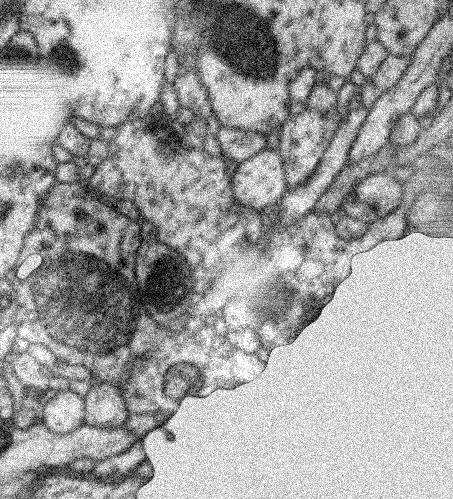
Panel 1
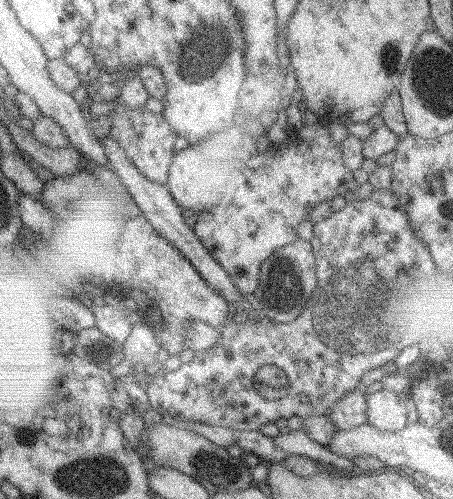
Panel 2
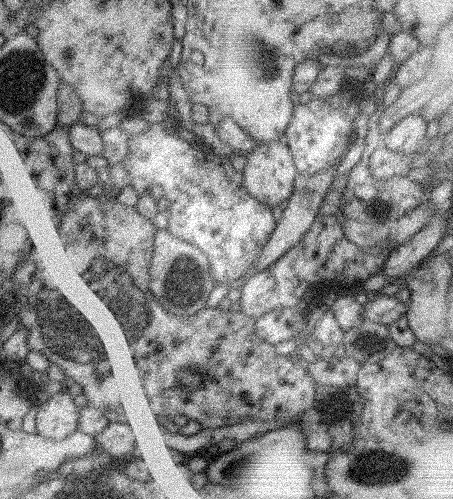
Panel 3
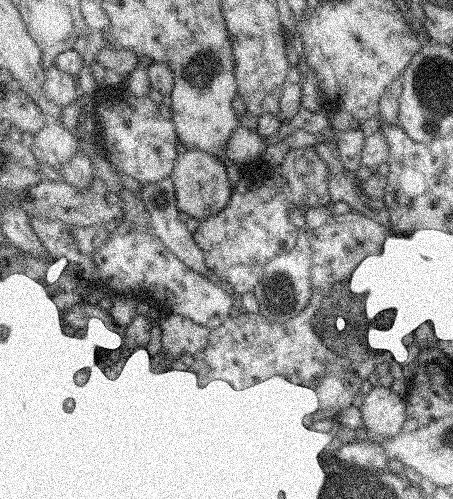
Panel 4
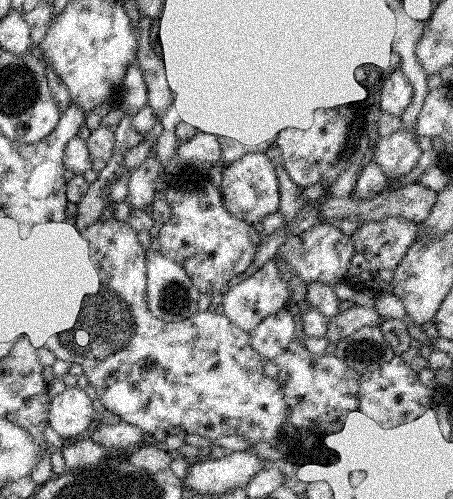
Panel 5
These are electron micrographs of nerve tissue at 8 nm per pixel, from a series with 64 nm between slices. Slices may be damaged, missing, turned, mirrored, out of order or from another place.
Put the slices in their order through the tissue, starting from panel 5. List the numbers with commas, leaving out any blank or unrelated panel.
5, 4, 3, 2, 1

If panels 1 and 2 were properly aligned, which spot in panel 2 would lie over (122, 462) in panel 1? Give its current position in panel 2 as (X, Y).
(330, 462)

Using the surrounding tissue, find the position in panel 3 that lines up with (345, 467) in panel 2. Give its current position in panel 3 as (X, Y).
(97, 473)

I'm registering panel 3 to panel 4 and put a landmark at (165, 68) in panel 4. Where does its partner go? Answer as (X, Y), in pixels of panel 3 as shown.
(293, 65)

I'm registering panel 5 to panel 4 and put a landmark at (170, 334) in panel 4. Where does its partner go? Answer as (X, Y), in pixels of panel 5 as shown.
(282, 334)

